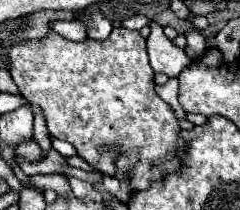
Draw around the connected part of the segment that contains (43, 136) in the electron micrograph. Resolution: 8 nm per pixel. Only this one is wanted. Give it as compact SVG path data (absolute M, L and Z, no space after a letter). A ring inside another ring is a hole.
M31 106L33 112L35 112L35 126L33 126L33 140L41 146L41 150L45 154L49 154L51 150L51 140L49 140L49 132L47 132L47 126L45 126L45 118L41 114L41 110L37 106Z

